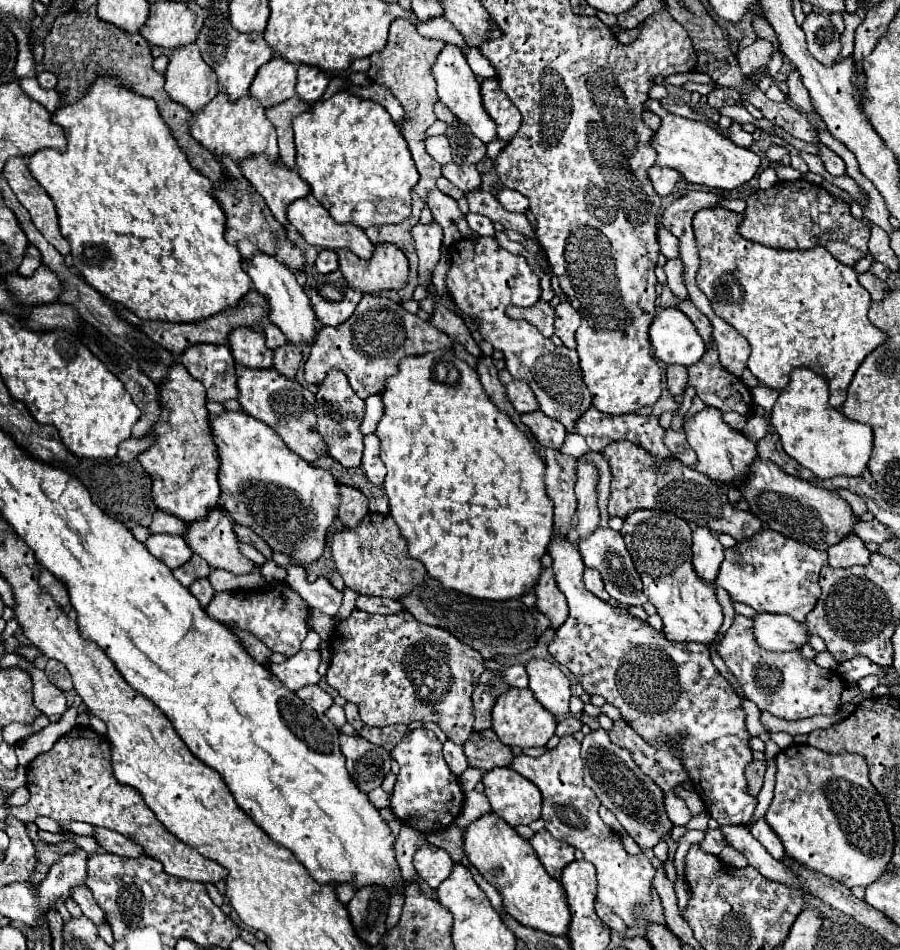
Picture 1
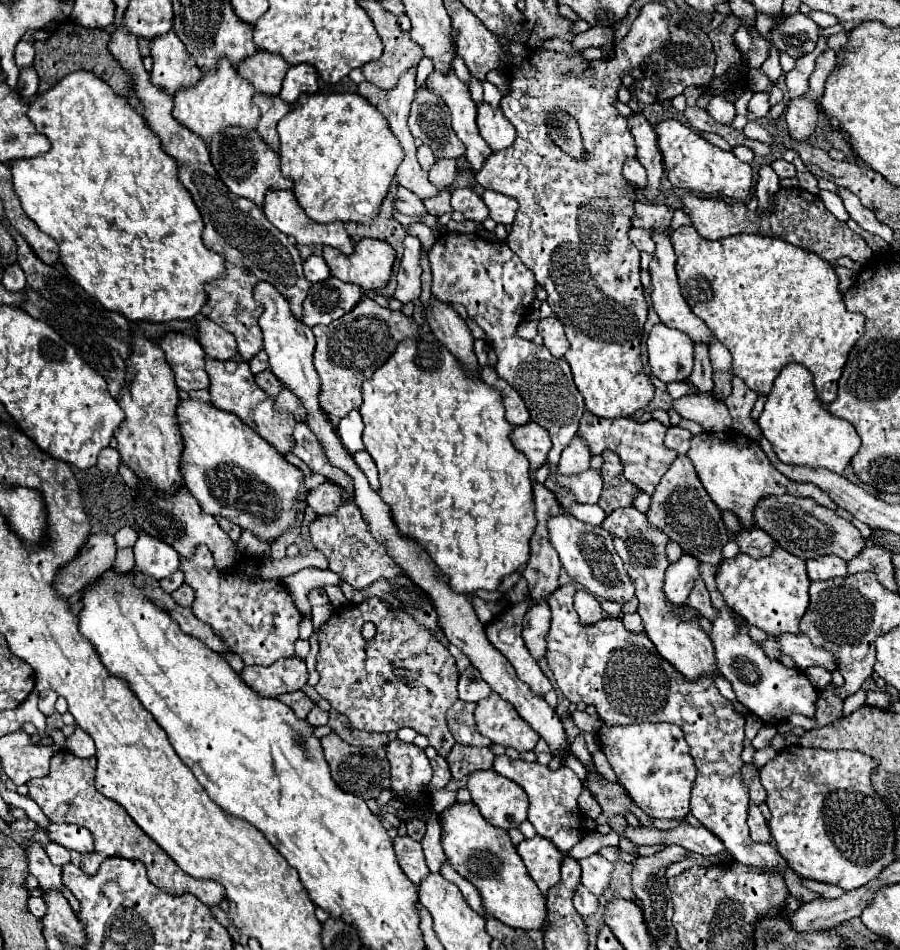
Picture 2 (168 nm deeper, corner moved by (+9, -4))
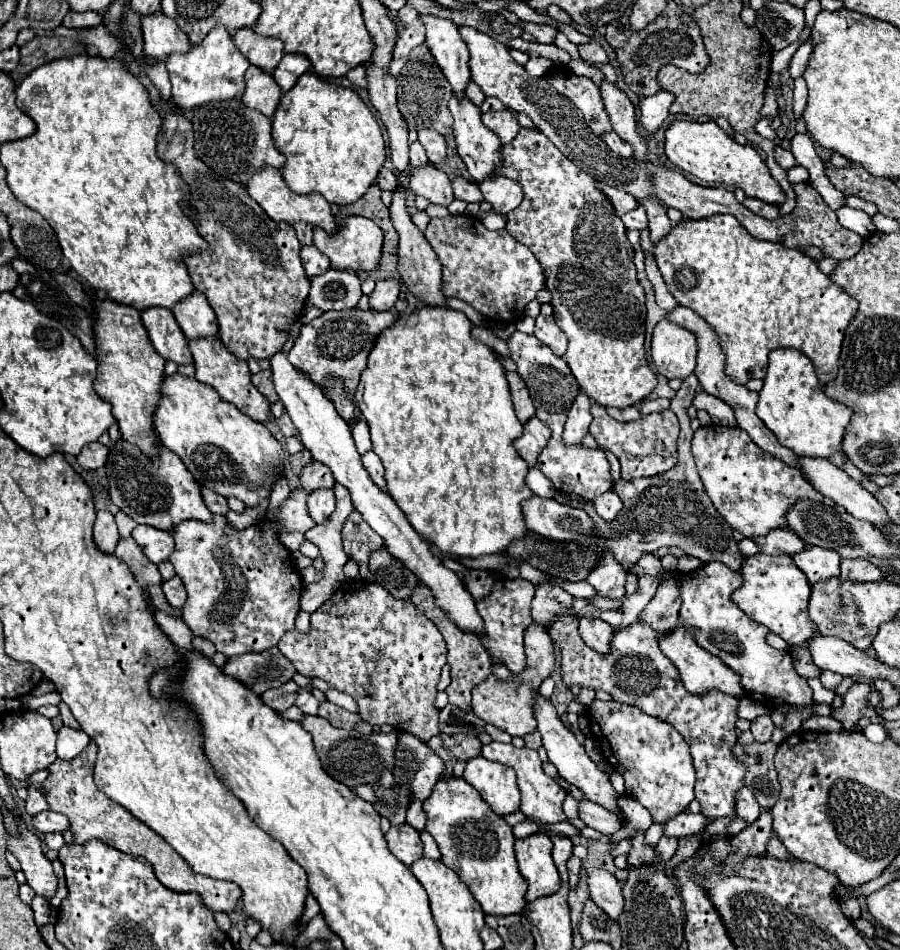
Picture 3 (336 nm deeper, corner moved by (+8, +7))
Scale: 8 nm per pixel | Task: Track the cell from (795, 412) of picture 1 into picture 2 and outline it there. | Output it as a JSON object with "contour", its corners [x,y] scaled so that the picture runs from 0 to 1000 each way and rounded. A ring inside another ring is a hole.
{"contour":[[[877,382],[861,397],[859,409],[852,416],[850,431],[841,441],[846,456],[857,464],[859,475],[870,487],[914,492],[926,498],[937,498],[946,481],[952,477],[957,462],[946,445],[923,437],[908,420],[899,388],[888,382]]]}

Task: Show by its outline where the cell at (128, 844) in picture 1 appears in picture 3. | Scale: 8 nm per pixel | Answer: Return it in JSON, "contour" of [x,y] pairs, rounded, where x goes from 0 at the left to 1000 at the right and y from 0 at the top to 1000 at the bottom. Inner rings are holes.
{"contour":[[[49,853],[44,855],[42,859],[36,861],[38,865],[38,872],[47,878],[69,878],[71,874],[78,872],[78,863],[71,859],[71,857],[64,857],[64,855],[58,855],[58,853]]]}

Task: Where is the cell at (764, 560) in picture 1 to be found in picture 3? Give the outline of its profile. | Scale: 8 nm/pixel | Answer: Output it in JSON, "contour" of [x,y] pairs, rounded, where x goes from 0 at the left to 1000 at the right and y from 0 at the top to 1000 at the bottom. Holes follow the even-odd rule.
{"contour":[[[838,583],[827,585],[824,598],[824,617],[813,623],[813,632],[842,657],[849,657],[856,665],[869,669],[878,680],[893,678],[904,669],[907,661],[898,651],[898,629],[900,629],[900,613],[893,602],[882,594],[880,585],[851,585]]]}

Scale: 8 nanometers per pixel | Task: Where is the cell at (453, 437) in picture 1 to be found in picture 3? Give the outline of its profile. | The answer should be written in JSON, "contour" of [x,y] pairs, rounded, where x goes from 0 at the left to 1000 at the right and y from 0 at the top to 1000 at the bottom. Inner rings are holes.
{"contour":[[[471,322],[464,328],[458,331],[447,331],[444,337],[429,345],[424,354],[420,356],[420,362],[416,364],[416,371],[409,375],[409,387],[400,396],[400,406],[398,413],[393,415],[393,421],[398,423],[398,429],[402,438],[407,440],[413,457],[413,474],[422,480],[427,493],[429,493],[429,514],[431,520],[442,528],[442,533],[451,539],[456,552],[469,566],[473,566],[478,573],[482,573],[489,581],[502,585],[502,587],[531,587],[538,583],[551,583],[551,581],[562,581],[564,575],[571,568],[578,568],[584,564],[584,549],[582,549],[582,539],[580,539],[580,528],[591,524],[591,516],[584,512],[584,499],[587,499],[587,488],[578,482],[578,478],[571,472],[571,463],[580,457],[580,446],[576,444],[567,419],[567,411],[562,404],[560,387],[551,379],[551,373],[547,366],[536,362],[533,358],[527,358],[522,352],[524,339],[518,335],[518,331],[507,328],[502,324],[478,324]]]}

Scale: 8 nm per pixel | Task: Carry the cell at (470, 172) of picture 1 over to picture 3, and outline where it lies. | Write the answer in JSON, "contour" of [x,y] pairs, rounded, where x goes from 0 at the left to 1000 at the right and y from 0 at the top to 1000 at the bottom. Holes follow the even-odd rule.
{"contour":[[[467,135],[464,137],[464,147],[471,154],[478,173],[489,173],[489,171],[496,168],[498,152],[496,152],[496,147],[487,139],[482,139],[478,135]]]}

